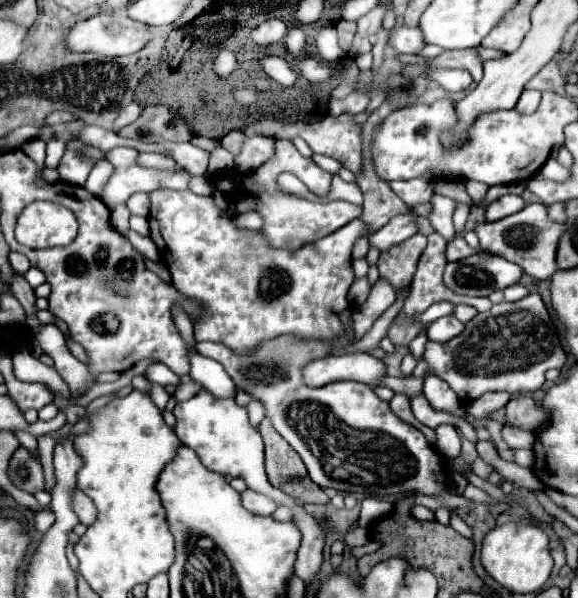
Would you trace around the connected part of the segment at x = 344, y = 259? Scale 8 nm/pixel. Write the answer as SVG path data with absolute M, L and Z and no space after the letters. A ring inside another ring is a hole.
M157 189L149 193L149 225L151 239L159 247L161 259L165 259L171 271L173 287L187 299L203 305L201 327L195 327L197 341L225 343L237 353L249 353L261 341L273 339L283 333L295 333L299 337L329 339L341 333L341 321L337 315L347 309L347 291L353 283L351 249L357 239L369 237L371 227L353 219L335 233L309 243L297 251L269 247L257 231L241 231L229 217L221 217L211 197L201 197L185 191Z

